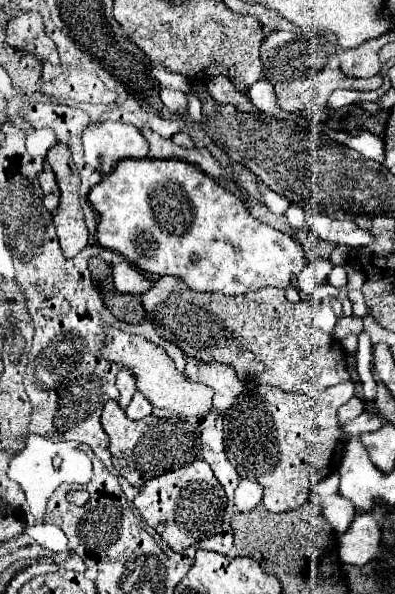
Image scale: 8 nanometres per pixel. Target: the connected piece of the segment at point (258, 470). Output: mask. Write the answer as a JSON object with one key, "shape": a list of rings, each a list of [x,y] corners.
{"shape":[[[353,382],[331,386],[315,396],[259,386],[235,398],[223,418],[225,452],[241,478],[265,484],[265,508],[269,512],[299,508],[319,480],[337,472],[345,438],[337,422],[337,410],[353,392]]]}

